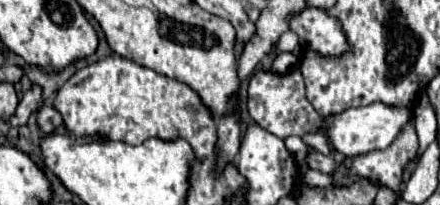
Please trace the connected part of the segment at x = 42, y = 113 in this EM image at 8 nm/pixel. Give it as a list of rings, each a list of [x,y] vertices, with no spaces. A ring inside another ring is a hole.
[[[43,105],[43,107],[37,111],[37,125],[39,125],[39,129],[41,129],[45,135],[49,135],[49,133],[57,131],[57,129],[63,125],[63,119],[61,119],[61,115],[55,111],[55,107]]]

